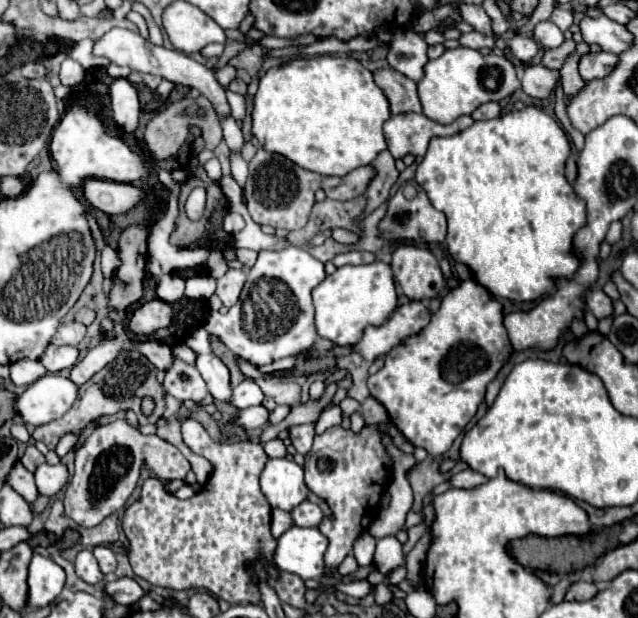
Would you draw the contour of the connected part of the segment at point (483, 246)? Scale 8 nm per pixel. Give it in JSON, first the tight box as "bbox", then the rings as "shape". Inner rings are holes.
{"bbox":[416,107,586,301],"shape":[[[526,107],[522,111],[510,111],[506,115],[500,115],[496,119],[488,119],[486,121],[474,121],[472,127],[464,129],[462,133],[458,133],[456,137],[436,137],[430,141],[428,153],[424,155],[422,163],[416,169],[416,181],[426,189],[432,205],[442,211],[448,219],[448,237],[446,237],[446,245],[448,251],[452,255],[454,261],[464,263],[470,267],[474,279],[484,285],[494,297],[504,297],[504,299],[512,299],[512,301],[534,301],[540,299],[542,295],[554,291],[554,277],[570,277],[576,269],[578,269],[578,259],[574,259],[568,251],[572,247],[572,237],[574,233],[586,223],[586,205],[582,199],[578,199],[572,191],[572,185],[566,181],[564,177],[564,163],[570,155],[570,143],[566,133],[562,131],[562,127],[558,125],[558,121],[554,117],[550,117],[544,111],[538,111],[534,107]]]}

